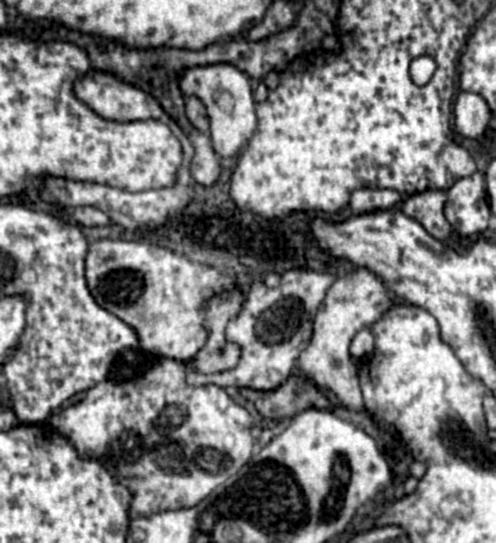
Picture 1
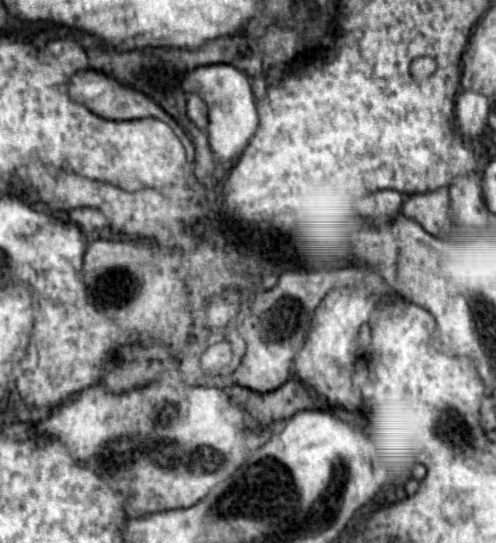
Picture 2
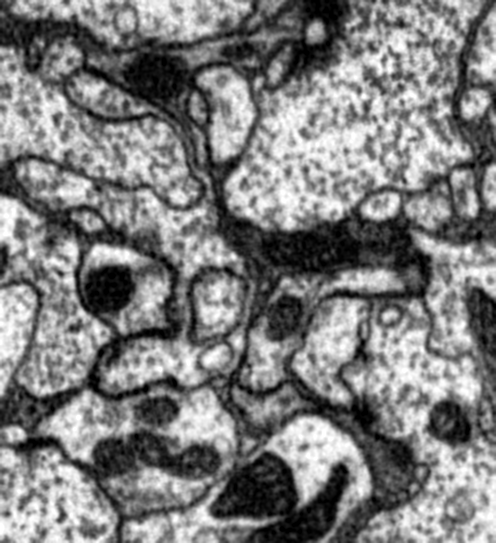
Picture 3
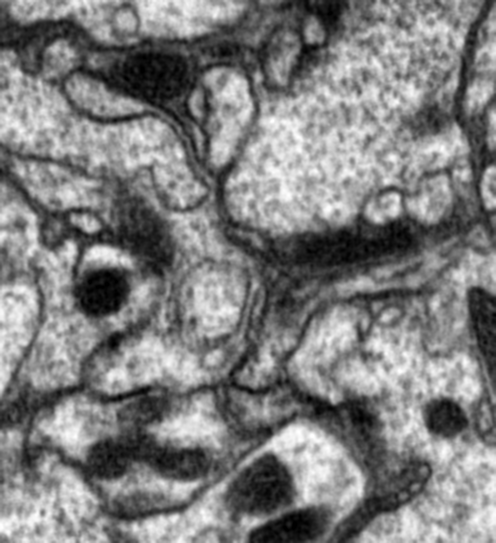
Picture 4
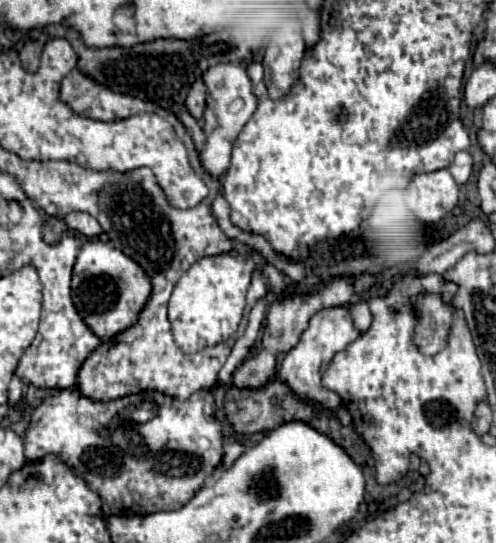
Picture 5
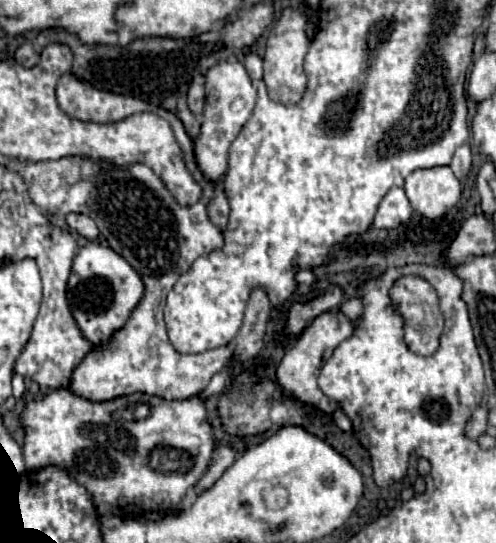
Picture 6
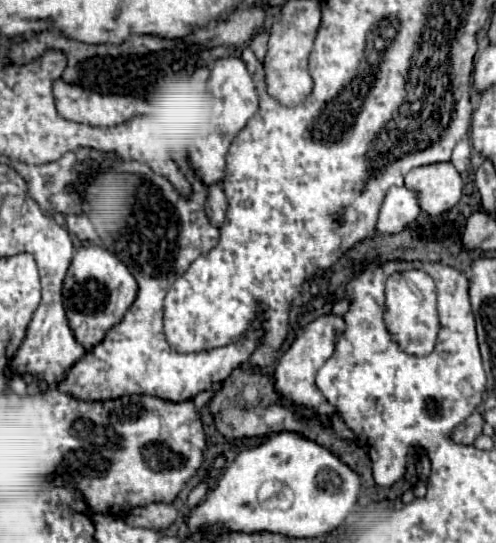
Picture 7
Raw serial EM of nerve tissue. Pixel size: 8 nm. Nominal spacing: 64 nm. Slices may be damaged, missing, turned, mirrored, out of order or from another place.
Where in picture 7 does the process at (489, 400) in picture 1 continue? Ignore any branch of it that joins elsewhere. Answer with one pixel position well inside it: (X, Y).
(473, 427)

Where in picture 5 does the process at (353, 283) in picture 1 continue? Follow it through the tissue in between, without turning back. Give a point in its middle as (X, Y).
(331, 330)

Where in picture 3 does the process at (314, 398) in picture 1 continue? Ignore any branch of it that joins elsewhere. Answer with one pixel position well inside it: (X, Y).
(260, 410)

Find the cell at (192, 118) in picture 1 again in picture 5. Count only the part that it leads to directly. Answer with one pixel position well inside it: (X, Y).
(196, 99)

